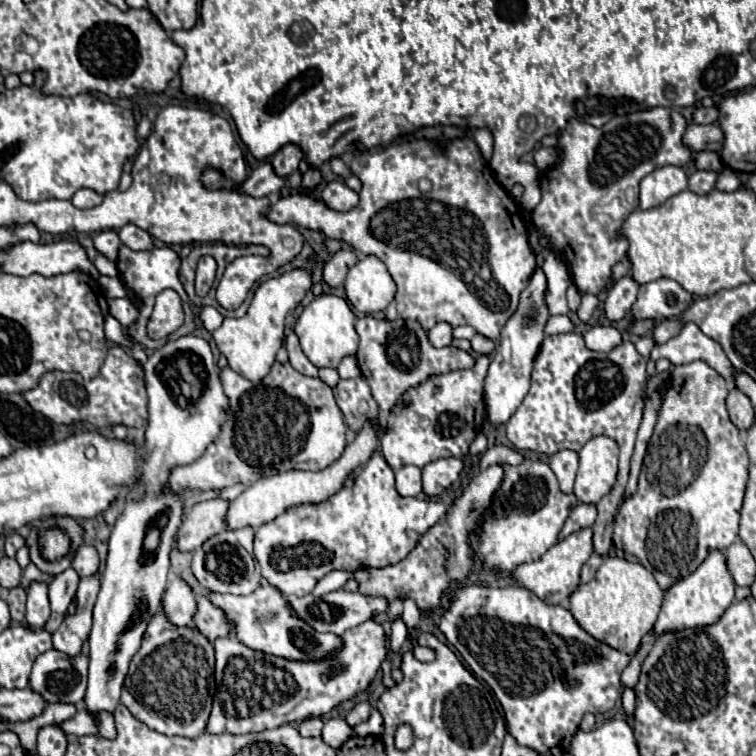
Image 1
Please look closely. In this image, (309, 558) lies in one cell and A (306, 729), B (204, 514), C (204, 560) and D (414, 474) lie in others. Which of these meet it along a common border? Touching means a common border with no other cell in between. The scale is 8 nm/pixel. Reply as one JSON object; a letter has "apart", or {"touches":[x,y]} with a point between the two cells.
{"A":"apart","B":"apart","C":{"touches":[255,557]},"D":{"touches":[398,491]}}

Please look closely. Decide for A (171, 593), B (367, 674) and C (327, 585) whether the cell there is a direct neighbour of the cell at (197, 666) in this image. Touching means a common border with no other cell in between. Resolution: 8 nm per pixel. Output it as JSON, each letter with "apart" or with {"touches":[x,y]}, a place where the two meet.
{"A":{"touches":[172,622]},"B":{"touches":[209,713]},"C":"apart"}

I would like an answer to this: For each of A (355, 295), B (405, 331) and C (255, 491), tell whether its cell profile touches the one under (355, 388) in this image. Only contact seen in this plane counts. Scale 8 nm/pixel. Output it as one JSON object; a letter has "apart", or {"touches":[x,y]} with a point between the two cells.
{"A":"apart","B":{"touches":[372,394]},"C":{"touches":[365,423]}}

